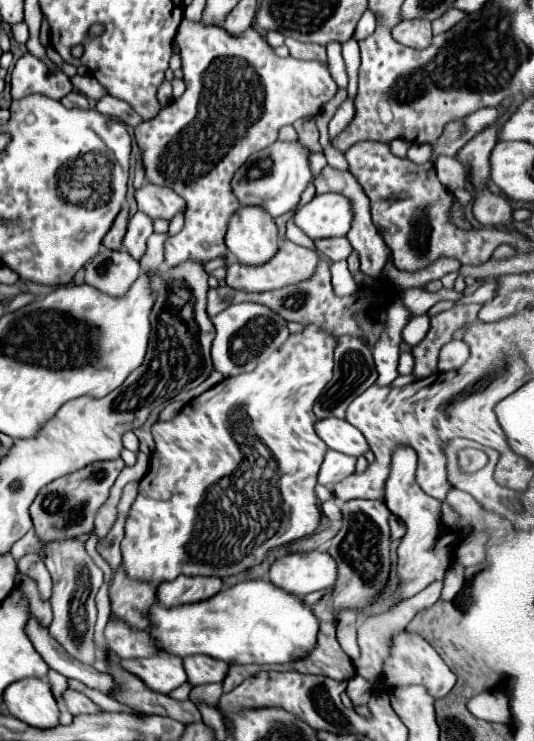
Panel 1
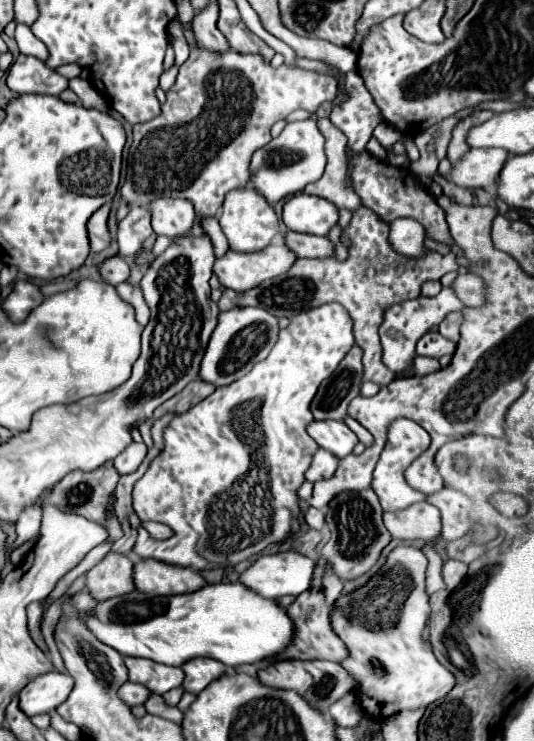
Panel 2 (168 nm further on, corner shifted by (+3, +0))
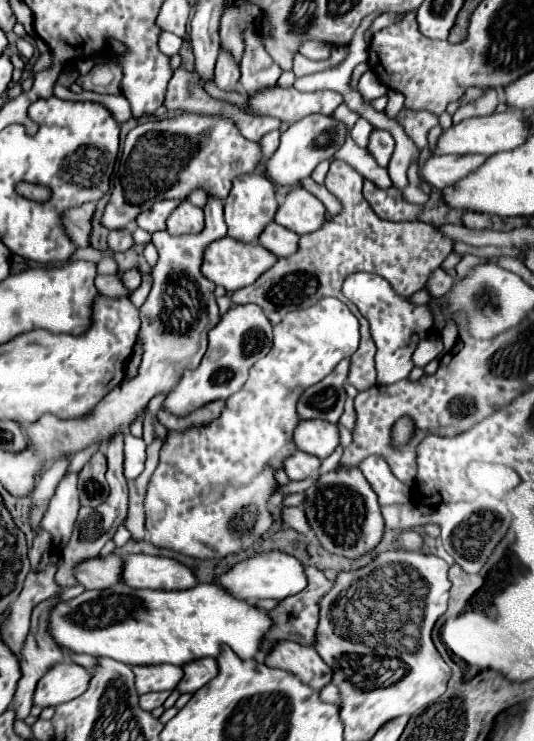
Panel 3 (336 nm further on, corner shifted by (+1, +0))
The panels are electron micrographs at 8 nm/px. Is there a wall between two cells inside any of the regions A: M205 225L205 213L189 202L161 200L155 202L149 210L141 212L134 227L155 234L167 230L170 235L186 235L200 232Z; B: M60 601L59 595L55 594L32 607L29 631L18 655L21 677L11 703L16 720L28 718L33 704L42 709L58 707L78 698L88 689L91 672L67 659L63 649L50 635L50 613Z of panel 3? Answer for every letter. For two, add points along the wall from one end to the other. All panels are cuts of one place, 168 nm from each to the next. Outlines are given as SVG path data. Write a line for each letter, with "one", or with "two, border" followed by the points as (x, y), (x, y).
A: two, border (180, 201), (166, 219), (165, 229)
B: two, border (66, 659), (54, 664), (37, 682), (32, 695), (33, 703)

